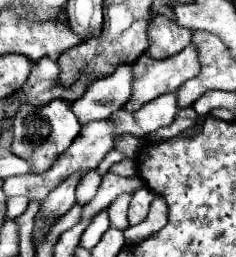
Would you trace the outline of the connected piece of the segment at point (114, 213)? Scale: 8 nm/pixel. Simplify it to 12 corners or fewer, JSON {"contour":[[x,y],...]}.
{"contour":[[120,195],[108,207],[110,223],[126,229],[130,195]]}

